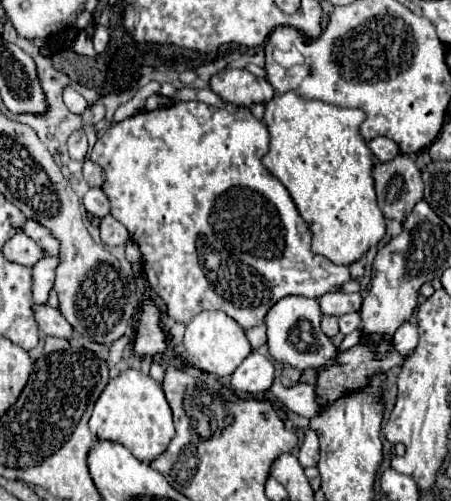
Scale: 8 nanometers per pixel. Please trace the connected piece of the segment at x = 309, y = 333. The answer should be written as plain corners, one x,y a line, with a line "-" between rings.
289,295
289,297
279,299
265,315
269,353
277,361
289,363
299,371
303,371
307,367
331,365
335,361
335,345
321,331
319,319
321,319
321,309
319,309
317,299
307,299
307,297
299,297
299,295

